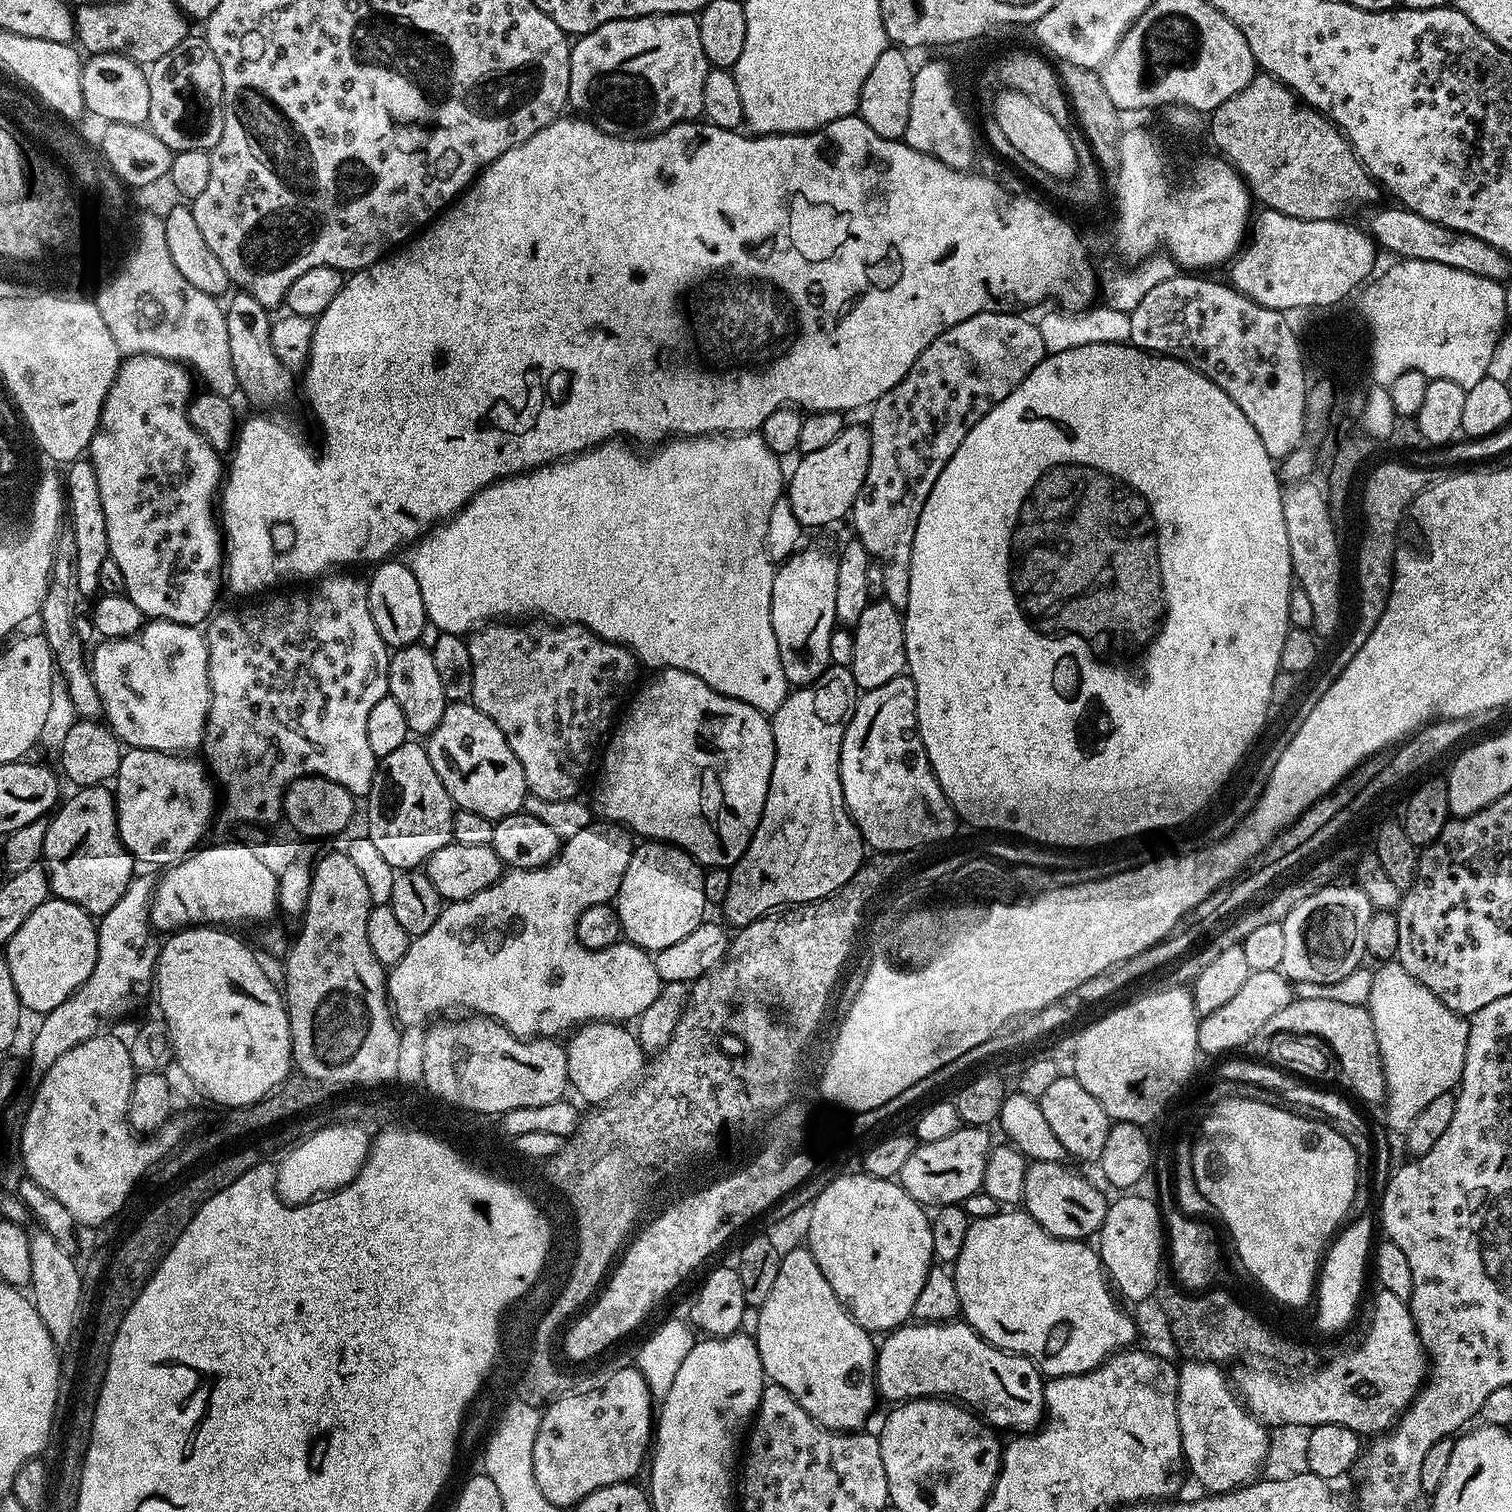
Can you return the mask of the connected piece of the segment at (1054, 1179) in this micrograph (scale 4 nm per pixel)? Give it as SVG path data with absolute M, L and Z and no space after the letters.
M1033 1160L1029 1163L1026 1172L1026 1186L1022 1201L1023 1211L1038 1222L1051 1236L1057 1236L1060 1240L1083 1240L1095 1237L1100 1231L1102 1222L1108 1213L1109 1197L1104 1197L1086 1177L1072 1168L1067 1168L1067 1163L1059 1160Z

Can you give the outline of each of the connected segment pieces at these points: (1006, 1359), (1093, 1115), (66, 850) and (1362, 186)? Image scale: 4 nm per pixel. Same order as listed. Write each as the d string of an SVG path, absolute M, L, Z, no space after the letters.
M909 1322L892 1329L879 1341L876 1350L876 1390L891 1402L923 1400L925 1398L951 1398L979 1414L993 1429L1013 1428L1013 1433L1027 1434L1045 1419L1045 1377L1039 1368L1025 1356L1003 1352L983 1340L969 1324L941 1322L926 1324Z
M1060 1075L1046 1090L1046 1094L1038 1099L1042 1115L1046 1117L1046 1122L1050 1122L1050 1130L1054 1130L1058 1142L1062 1142L1065 1153L1076 1160L1099 1161L1102 1146L1106 1146L1110 1121L1098 1098L1094 1098L1094 1094L1090 1094L1090 1090L1086 1090L1086 1086L1082 1086L1082 1082L1078 1082L1075 1075Z
M94 784L91 788L76 788L73 793L51 813L42 863L48 870L48 887L55 899L69 900L85 908L89 916L99 918L122 898L138 864L120 840L113 789Z
M1253 76L1246 87L1234 94L1234 98L1226 98L1222 106L1212 111L1210 120L1215 151L1235 168L1248 185L1249 193L1259 203L1261 200L1264 208L1290 214L1290 218L1335 220L1351 208L1360 208L1363 204L1375 205L1375 200L1382 196L1381 189L1356 157L1344 133L1327 116L1301 102L1292 89L1272 76Z

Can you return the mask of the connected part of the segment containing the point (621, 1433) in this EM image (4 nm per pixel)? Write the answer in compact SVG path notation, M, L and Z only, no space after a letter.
M629 1366L629 1368L620 1368L617 1372L612 1372L604 1380L601 1388L592 1388L589 1392L573 1391L571 1394L563 1395L559 1399L553 1400L543 1409L540 1425L536 1431L534 1438L534 1454L532 1455L532 1473L534 1474L534 1482L538 1486L538 1490L542 1490L542 1494L546 1494L546 1502L550 1502L557 1510L564 1508L571 1509L579 1504L582 1498L586 1498L586 1494L594 1494L594 1490L598 1490L602 1486L614 1486L615 1484L623 1484L636 1478L640 1472L640 1467L645 1467L646 1457L650 1452L650 1445L654 1440L654 1397L652 1391L648 1389L648 1383L639 1368Z

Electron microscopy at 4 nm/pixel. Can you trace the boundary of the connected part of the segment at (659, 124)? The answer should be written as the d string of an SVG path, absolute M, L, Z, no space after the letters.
M679 12L673 16L639 16L638 18L622 18L614 22L606 22L586 35L579 37L570 48L570 86L568 87L568 104L573 113L587 118L593 124L611 136L622 136L625 140L644 140L647 136L657 136L675 124L685 124L687 120L696 120L704 111L702 106L702 86L706 86L706 74L710 70L706 50L702 50L702 34L700 21L695 15Z

